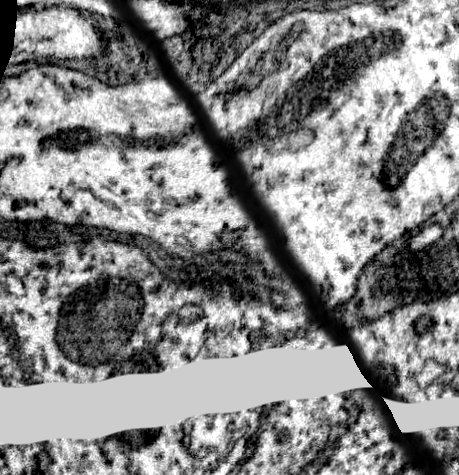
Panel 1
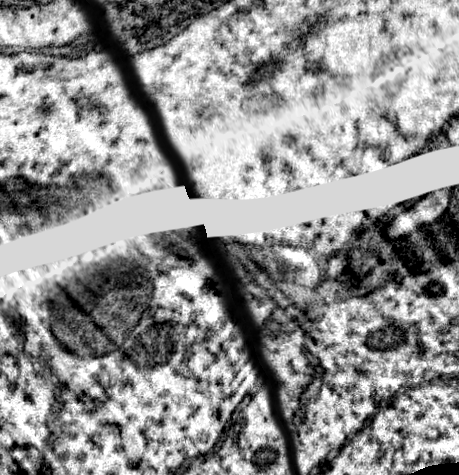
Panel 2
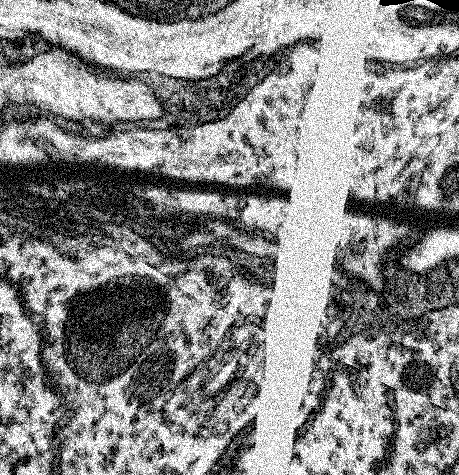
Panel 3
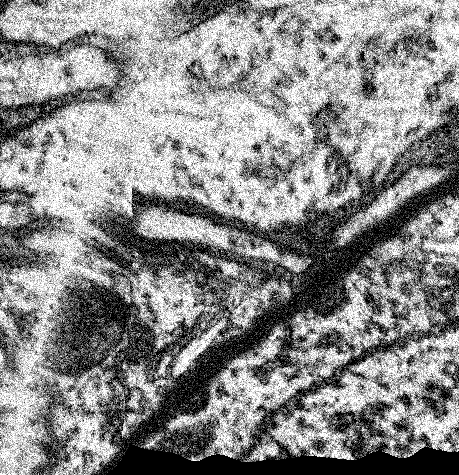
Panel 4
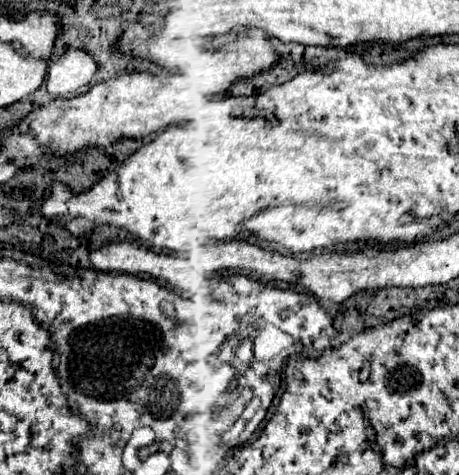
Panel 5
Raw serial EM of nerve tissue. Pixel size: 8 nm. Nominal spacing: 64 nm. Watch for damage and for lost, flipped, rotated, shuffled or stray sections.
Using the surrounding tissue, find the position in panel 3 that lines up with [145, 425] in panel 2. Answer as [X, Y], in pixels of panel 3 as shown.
[126, 459]

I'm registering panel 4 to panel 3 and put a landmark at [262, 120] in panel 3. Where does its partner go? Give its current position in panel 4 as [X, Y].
[220, 47]

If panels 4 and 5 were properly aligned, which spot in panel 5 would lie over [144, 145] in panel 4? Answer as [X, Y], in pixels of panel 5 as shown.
[213, 192]

